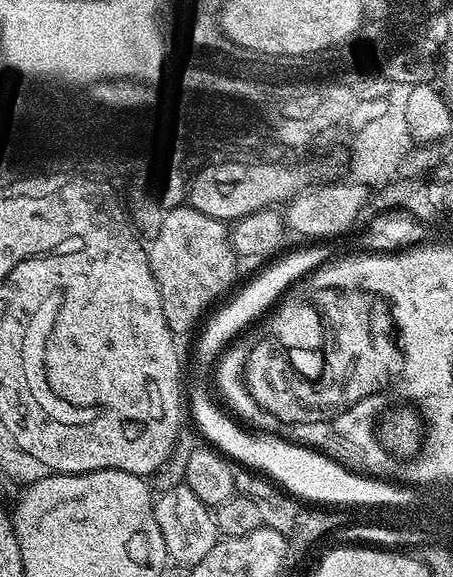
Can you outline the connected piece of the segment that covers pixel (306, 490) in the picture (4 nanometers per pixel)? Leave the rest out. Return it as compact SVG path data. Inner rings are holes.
M313 241L305 246L309 247L301 247L298 251L286 250L272 261L266 262L262 266L265 268L250 283L243 284L244 282L242 282L204 320L203 326L200 328L201 336L198 337L197 344L193 347L193 372L190 375L188 372L187 375L187 415L188 418L189 415L193 418L189 418L192 426L208 446L214 447L226 459L233 459L250 472L251 470L262 471L260 474L268 477L274 484L280 485L282 481L301 481L299 465L305 465L305 485L286 485L284 487L289 495L302 502L325 507L375 505L382 508L387 506L387 493L391 492L391 483L386 480L376 480L373 476L359 475L341 465L337 471L333 471L331 467L323 469L319 463L330 460L328 455L322 455L319 451L302 447L299 443L290 443L288 439L282 439L280 442L268 438L253 439L244 431L237 430L237 427L234 427L225 415L221 415L225 407L211 390L211 376L214 374L215 364L221 354L228 349L230 343L238 335L245 334L262 317L268 315L280 303L281 298L289 292L289 288L294 283L312 275L313 271L319 270L334 258L335 253L329 248L328 242ZM209 387L211 392L209 392Z

